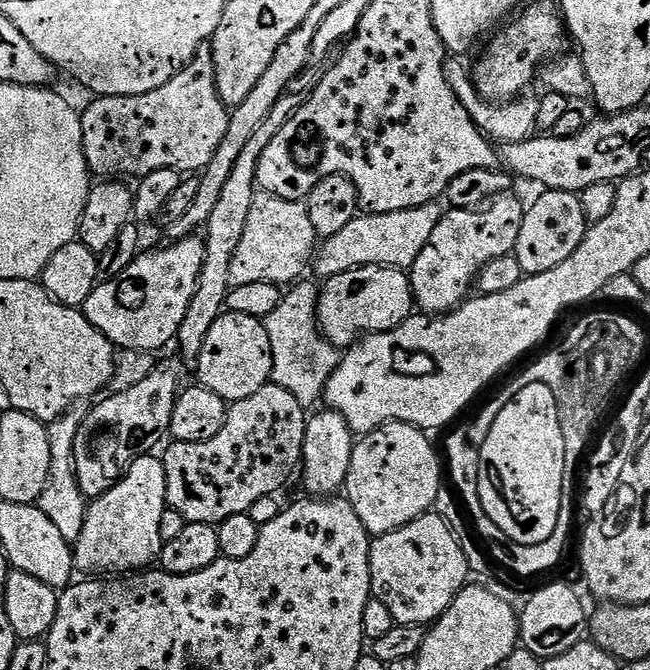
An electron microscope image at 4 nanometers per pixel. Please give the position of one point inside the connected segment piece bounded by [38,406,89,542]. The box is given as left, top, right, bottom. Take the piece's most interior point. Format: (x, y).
(63, 502)

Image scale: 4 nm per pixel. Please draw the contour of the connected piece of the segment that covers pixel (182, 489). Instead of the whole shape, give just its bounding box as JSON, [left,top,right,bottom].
[162,382,308,526]

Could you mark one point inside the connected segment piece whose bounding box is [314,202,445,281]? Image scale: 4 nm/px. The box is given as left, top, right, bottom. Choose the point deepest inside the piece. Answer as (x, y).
(394, 240)

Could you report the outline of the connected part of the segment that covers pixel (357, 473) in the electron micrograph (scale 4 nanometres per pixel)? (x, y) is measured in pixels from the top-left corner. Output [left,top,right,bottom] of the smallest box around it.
[343,424,442,537]

